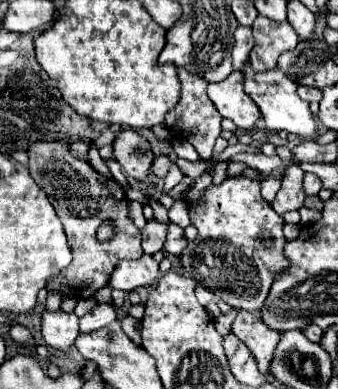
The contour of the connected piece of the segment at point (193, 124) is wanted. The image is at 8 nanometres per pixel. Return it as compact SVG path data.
M179 71L179 81L181 81L181 97L179 103L165 115L165 125L173 135L189 141L201 159L209 161L213 155L215 141L221 135L221 115L217 115L217 109L213 107L213 103L209 103L209 97L205 95L205 87L209 83L197 79L197 75L189 75L187 71Z

